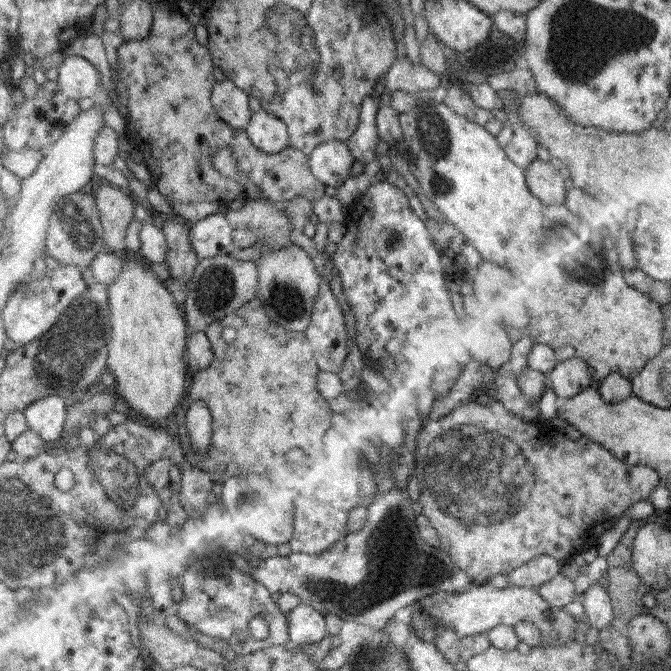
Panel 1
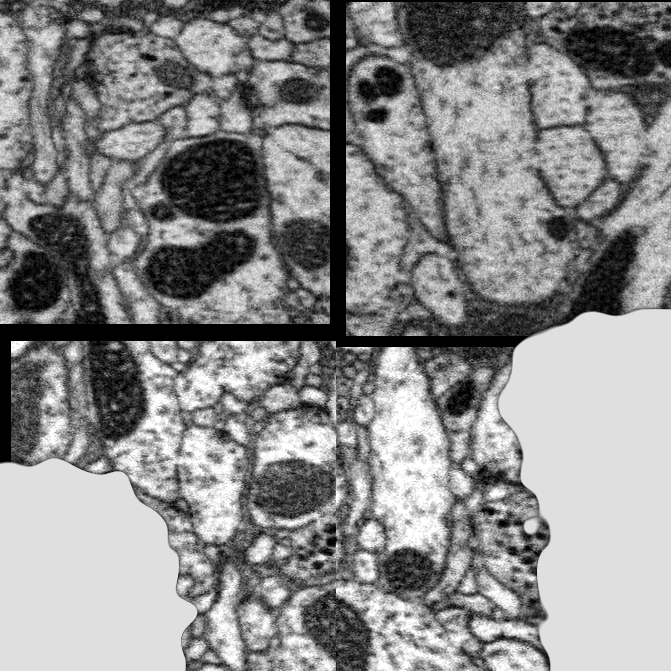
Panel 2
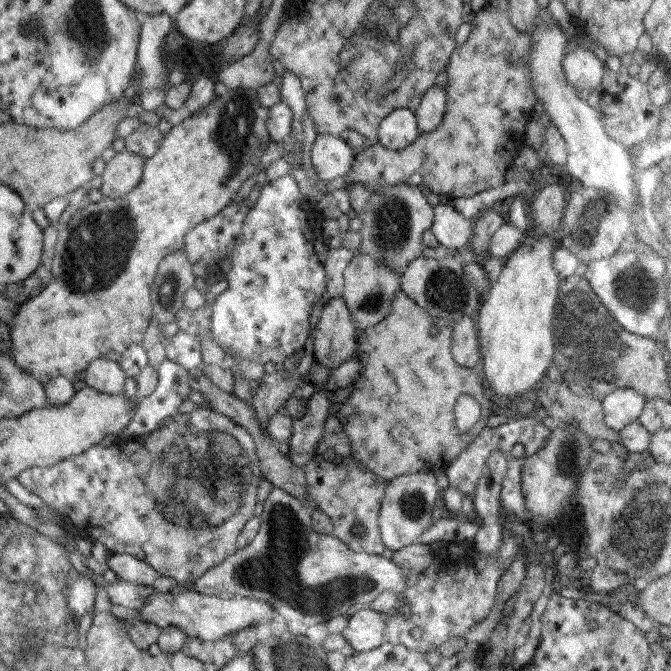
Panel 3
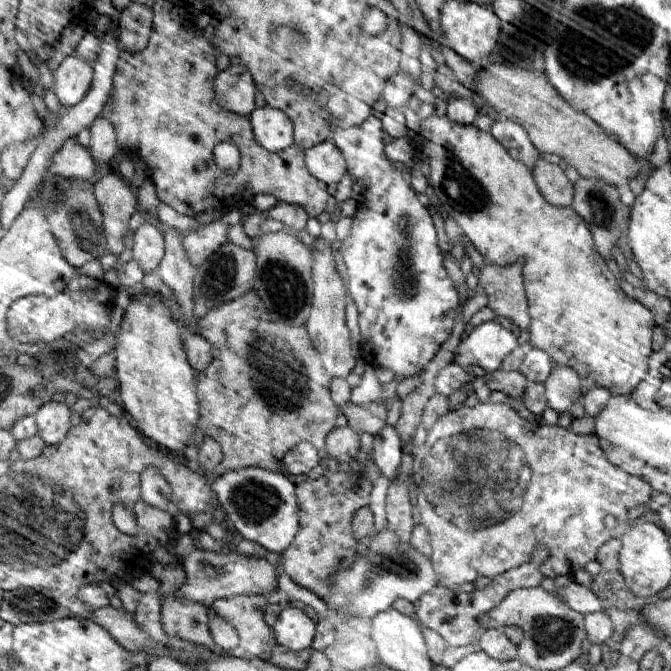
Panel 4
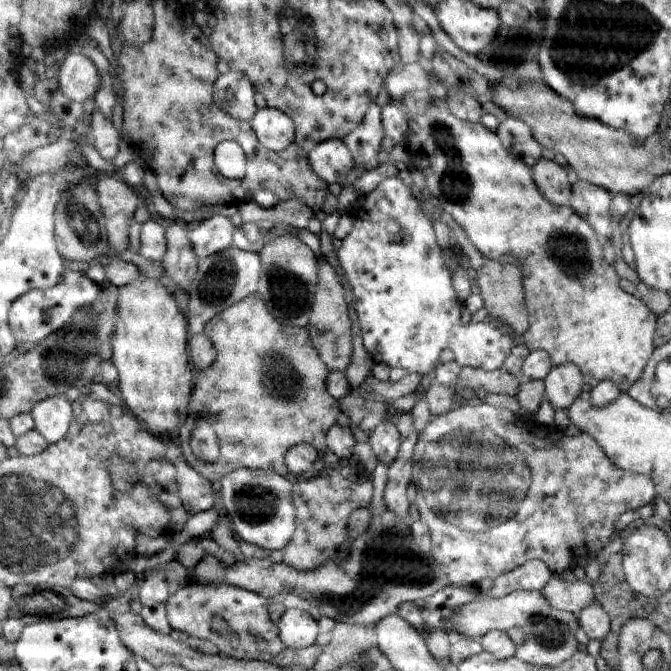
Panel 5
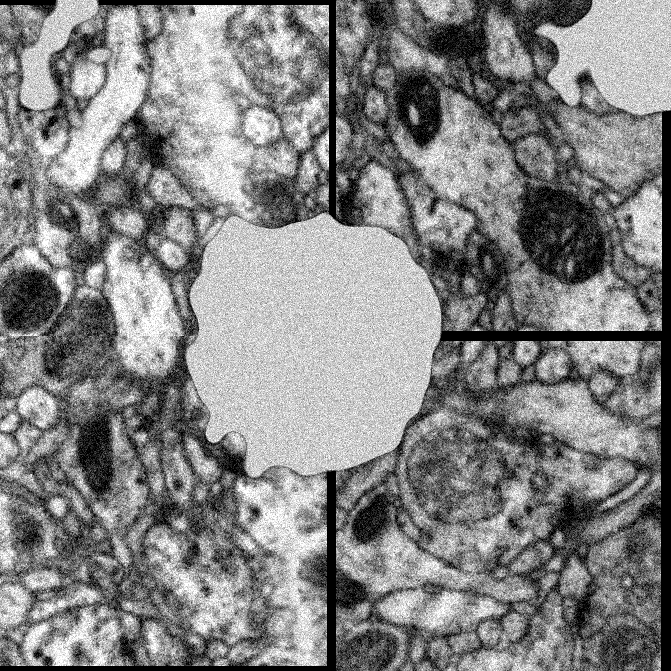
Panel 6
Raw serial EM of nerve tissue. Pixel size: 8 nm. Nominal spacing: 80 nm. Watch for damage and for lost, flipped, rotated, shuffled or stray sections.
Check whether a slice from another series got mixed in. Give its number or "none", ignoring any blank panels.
2

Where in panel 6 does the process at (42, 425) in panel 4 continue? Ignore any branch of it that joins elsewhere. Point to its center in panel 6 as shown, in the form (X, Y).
(39, 406)

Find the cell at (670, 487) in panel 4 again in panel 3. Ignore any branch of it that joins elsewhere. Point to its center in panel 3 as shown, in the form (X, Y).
(39, 438)

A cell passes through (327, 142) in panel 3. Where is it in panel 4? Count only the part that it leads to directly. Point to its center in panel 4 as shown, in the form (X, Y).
(325, 161)

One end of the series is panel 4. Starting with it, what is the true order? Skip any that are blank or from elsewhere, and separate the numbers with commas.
4, 5, 1, 3, 6

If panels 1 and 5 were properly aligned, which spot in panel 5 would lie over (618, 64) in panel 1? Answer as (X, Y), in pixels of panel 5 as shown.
(623, 60)

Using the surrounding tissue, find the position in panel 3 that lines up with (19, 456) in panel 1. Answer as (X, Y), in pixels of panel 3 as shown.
(646, 452)

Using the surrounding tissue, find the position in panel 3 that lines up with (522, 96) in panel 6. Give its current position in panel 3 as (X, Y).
(136, 110)

